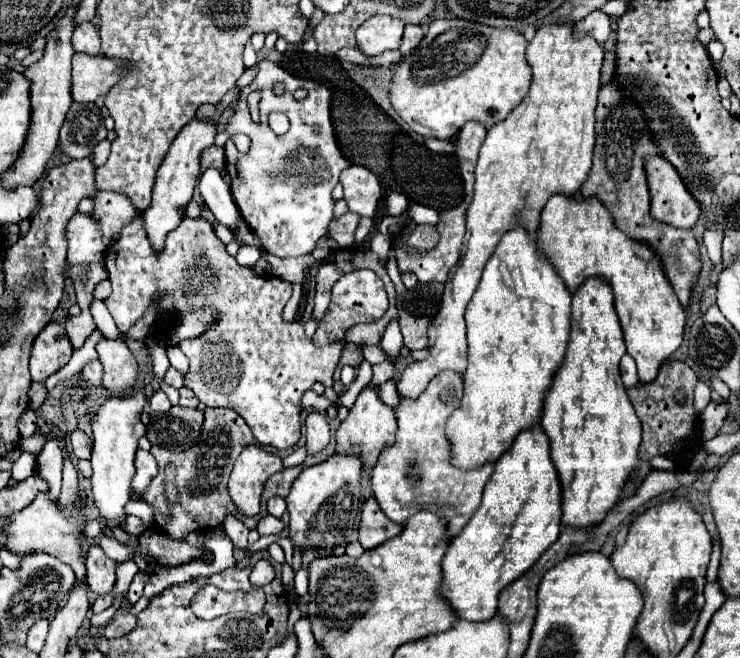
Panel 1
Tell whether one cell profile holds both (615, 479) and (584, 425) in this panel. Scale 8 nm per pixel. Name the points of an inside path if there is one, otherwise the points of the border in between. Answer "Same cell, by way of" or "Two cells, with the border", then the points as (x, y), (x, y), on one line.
Same cell, by way of (610, 444)

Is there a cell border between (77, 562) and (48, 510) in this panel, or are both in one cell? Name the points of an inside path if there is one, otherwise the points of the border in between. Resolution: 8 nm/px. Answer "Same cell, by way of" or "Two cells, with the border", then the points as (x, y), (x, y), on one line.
Same cell, by way of (65, 548)

